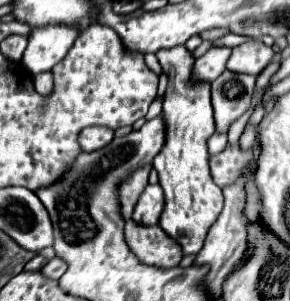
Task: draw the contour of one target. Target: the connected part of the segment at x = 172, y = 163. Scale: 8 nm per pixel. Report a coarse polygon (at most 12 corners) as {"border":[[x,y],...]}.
{"border":[[186,46],[156,52],[168,74],[166,144],[154,158],[158,226],[198,254],[224,196],[206,140],[210,84],[190,84]]}

